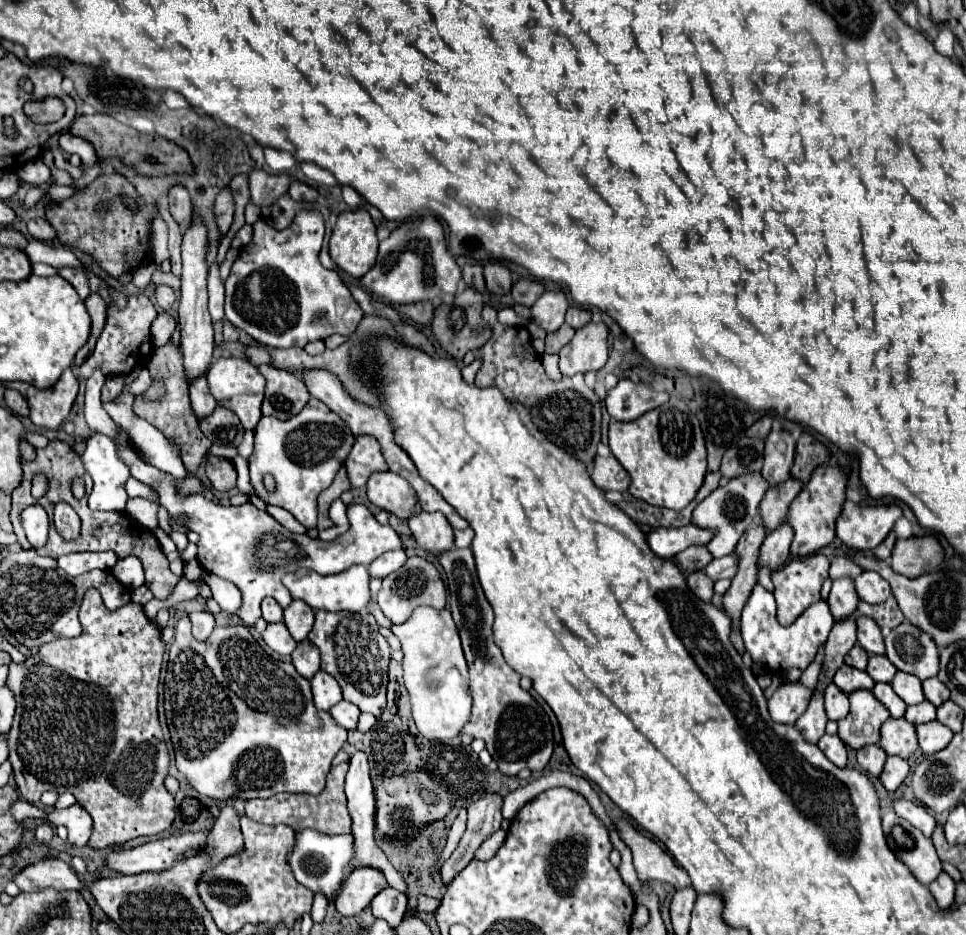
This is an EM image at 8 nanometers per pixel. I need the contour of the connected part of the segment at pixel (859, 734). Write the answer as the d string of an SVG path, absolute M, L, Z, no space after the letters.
M855 690L849 694L851 712L839 722L839 738L853 750L879 742L879 728L889 718L887 708L879 706L879 700L867 690Z

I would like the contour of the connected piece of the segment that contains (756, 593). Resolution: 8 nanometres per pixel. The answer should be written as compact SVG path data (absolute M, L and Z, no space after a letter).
M755 584L749 602L743 608L741 618L741 636L745 642L747 652L751 654L755 664L761 664L771 674L783 674L789 668L805 670L813 658L817 656L819 648L825 644L829 632L833 626L833 616L829 612L829 606L825 600L815 602L811 608L807 608L793 624L781 626L775 616L775 598L771 592L767 592L761 584Z

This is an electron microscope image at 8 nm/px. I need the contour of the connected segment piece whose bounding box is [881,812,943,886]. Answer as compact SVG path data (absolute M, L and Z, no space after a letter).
M885 812L881 820L889 848L921 884L929 886L943 872L933 842L921 830L915 830L915 826L903 822L895 812Z

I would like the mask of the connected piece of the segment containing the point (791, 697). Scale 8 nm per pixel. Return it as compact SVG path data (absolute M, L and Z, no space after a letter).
M787 682L779 686L769 698L771 720L779 724L795 724L797 718L807 710L813 692L799 682Z

